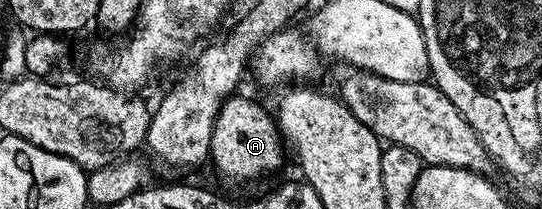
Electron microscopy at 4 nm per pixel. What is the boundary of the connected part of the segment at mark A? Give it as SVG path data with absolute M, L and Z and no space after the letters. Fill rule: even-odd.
M233 94L223 102L214 120L210 163L232 183L246 183L278 170L286 156L286 149L273 116L260 104Z

